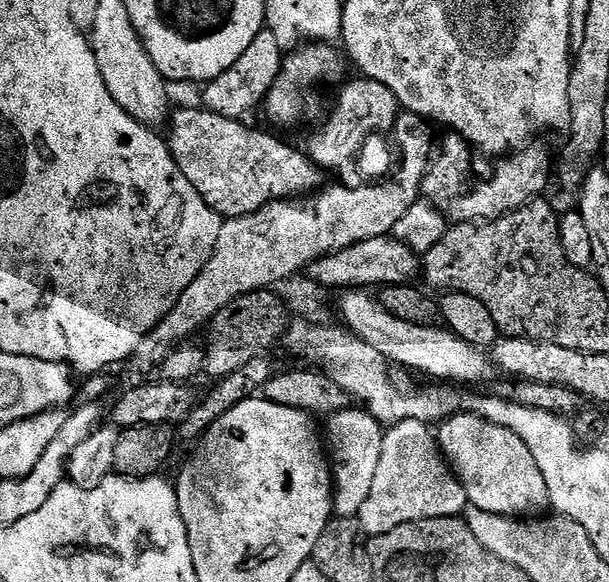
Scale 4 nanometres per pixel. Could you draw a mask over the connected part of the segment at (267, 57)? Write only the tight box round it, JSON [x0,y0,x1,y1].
[203,29,285,120]

